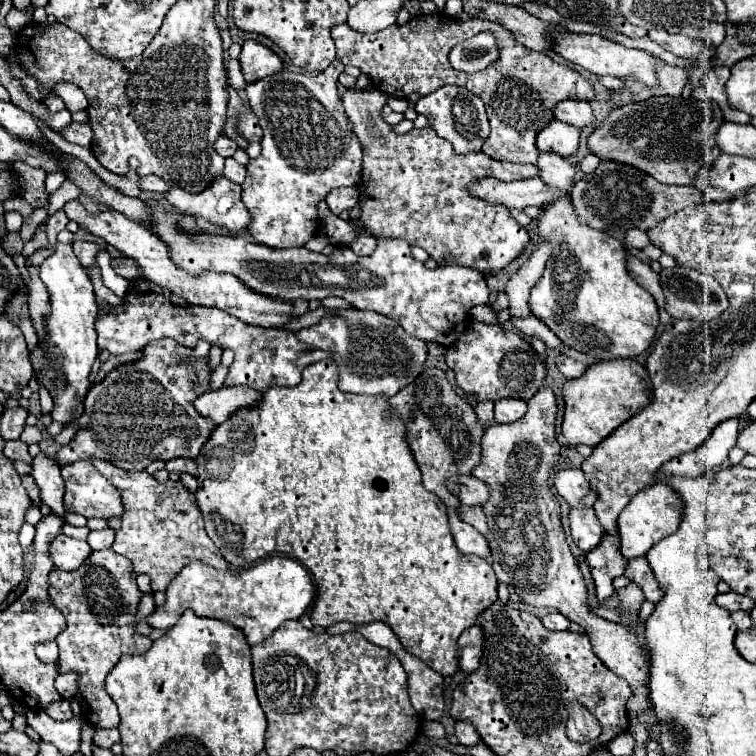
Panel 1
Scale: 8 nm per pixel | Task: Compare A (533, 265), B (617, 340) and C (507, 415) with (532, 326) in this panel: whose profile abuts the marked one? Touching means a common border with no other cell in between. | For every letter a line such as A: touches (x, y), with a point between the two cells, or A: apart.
A: touches (520, 318)
B: touches (549, 328)
C: apart

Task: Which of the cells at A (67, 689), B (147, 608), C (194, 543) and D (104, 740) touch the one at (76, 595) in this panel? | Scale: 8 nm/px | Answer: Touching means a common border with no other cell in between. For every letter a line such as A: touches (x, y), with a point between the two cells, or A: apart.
A: touches (78, 678)
B: touches (138, 607)
C: touches (127, 559)
D: touches (107, 728)

